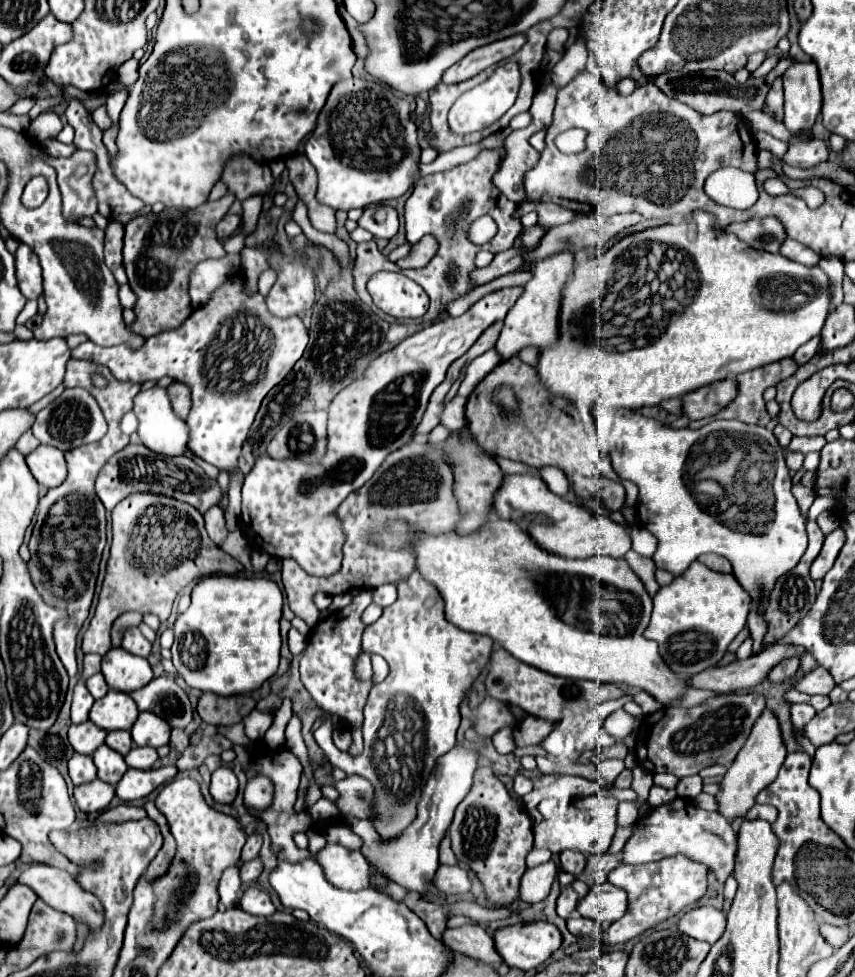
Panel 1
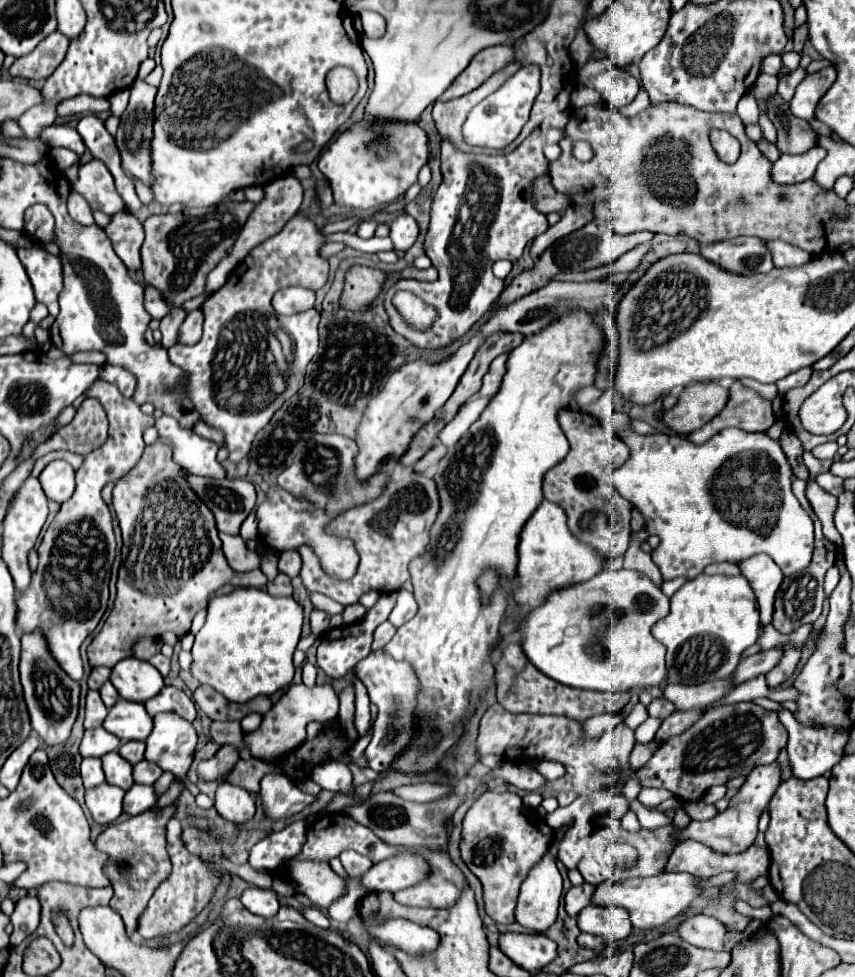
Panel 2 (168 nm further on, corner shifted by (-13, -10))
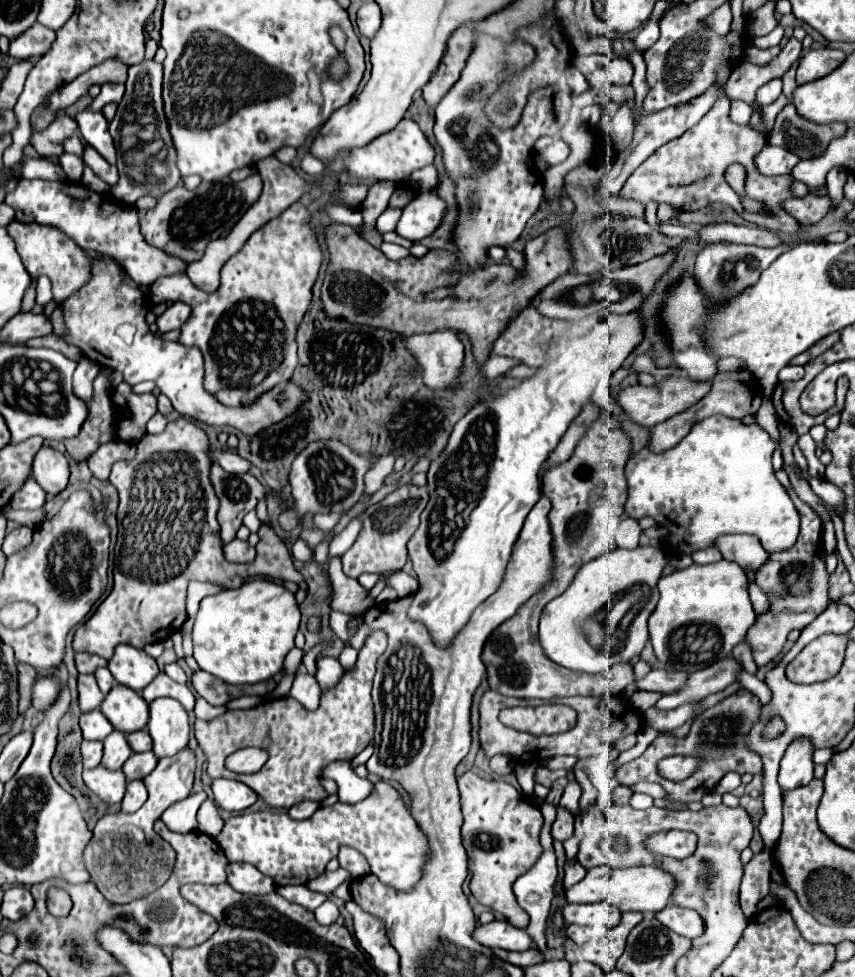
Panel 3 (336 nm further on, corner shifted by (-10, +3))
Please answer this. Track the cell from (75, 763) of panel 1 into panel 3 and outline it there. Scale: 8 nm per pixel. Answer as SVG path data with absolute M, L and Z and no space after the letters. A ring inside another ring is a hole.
M82 742L82 764L84 770L88 768L96 768L102 760L102 742Z

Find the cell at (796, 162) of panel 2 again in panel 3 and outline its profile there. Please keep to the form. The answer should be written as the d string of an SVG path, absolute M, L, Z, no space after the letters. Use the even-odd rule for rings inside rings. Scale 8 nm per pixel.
M766 144L762 148L762 152L756 156L756 168L764 176L788 174L788 172L792 172L792 168L798 162L800 162L800 158L796 154L792 154L790 150L782 148L782 146L772 146L772 144Z

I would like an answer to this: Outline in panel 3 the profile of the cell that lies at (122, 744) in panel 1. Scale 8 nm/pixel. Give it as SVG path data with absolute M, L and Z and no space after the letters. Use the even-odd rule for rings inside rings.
M138 730L138 732L132 732L126 736L132 752L146 752L146 750L152 750L152 740L150 740L150 734L148 730Z

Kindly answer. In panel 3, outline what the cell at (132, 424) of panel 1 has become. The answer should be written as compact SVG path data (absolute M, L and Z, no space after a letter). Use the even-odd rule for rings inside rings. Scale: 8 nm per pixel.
M156 412L156 414L150 418L150 422L148 422L148 434L158 434L158 432L162 432L162 430L166 428L166 424L168 424L168 420L166 420L160 412Z

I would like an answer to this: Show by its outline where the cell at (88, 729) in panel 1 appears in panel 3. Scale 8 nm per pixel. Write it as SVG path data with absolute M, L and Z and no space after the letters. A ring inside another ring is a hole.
M100 710L82 714L80 728L82 728L84 740L104 740L110 732L114 732L114 726L108 722L108 718Z

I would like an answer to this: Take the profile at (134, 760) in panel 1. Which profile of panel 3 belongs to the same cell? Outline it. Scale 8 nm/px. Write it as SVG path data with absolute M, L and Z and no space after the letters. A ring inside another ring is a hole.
M140 752L140 754L132 754L124 762L122 770L128 780L142 780L156 768L156 762L158 762L158 758L154 756L154 752Z

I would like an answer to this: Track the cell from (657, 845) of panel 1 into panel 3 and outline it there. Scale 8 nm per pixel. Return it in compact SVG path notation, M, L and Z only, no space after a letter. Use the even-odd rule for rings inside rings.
M670 830L670 832L662 832L662 834L654 834L648 840L648 846L654 854L662 854L662 856L672 856L672 858L688 858L694 854L696 850L696 836L690 832L682 832L682 830Z

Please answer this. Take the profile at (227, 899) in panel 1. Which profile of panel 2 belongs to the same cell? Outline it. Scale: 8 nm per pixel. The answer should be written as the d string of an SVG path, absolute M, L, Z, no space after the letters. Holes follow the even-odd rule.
M295 821L287 825L279 833L271 833L265 839L261 839L257 845L253 845L249 863L257 871L269 873L269 867L277 867L279 863L291 859L301 851L301 845L305 843L305 821Z

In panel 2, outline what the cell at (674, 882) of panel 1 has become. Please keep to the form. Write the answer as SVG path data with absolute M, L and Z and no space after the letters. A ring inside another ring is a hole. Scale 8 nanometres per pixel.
M663 873L655 877L645 877L645 879L627 879L621 883L611 883L605 881L601 883L595 893L593 893L593 903L603 907L623 907L629 911L631 923L637 929L653 929L665 925L669 919L679 915L689 907L689 903L697 897L697 887L707 887L705 881L699 883L697 877L689 873Z

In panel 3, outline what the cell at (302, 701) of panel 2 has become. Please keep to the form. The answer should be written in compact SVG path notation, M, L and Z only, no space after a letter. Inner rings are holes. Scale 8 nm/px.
M328 656L318 658L316 664L318 664L316 680L318 680L318 686L320 686L322 694L324 694L324 692L332 690L332 688L338 684L338 680L340 680L342 674L344 674L344 668L340 666L340 662L338 662L336 658L328 658Z

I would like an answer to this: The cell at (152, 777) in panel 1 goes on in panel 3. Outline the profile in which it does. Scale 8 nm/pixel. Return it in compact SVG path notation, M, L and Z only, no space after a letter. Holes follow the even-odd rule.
M130 780L122 800L124 812L136 812L146 802L146 786L142 780Z

